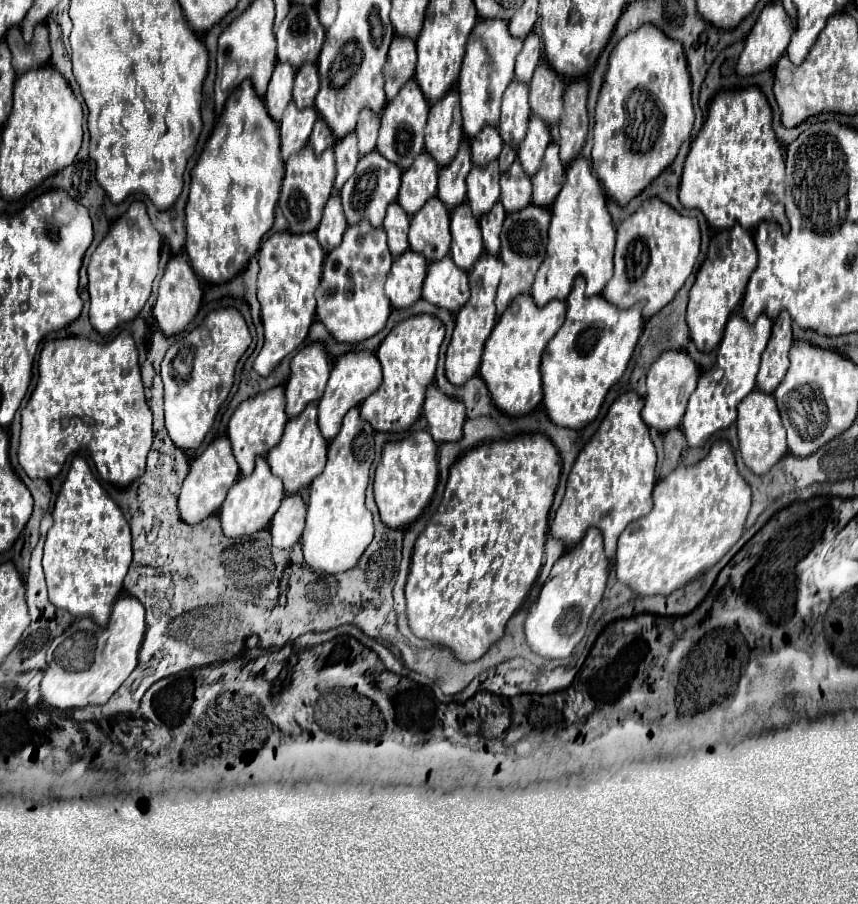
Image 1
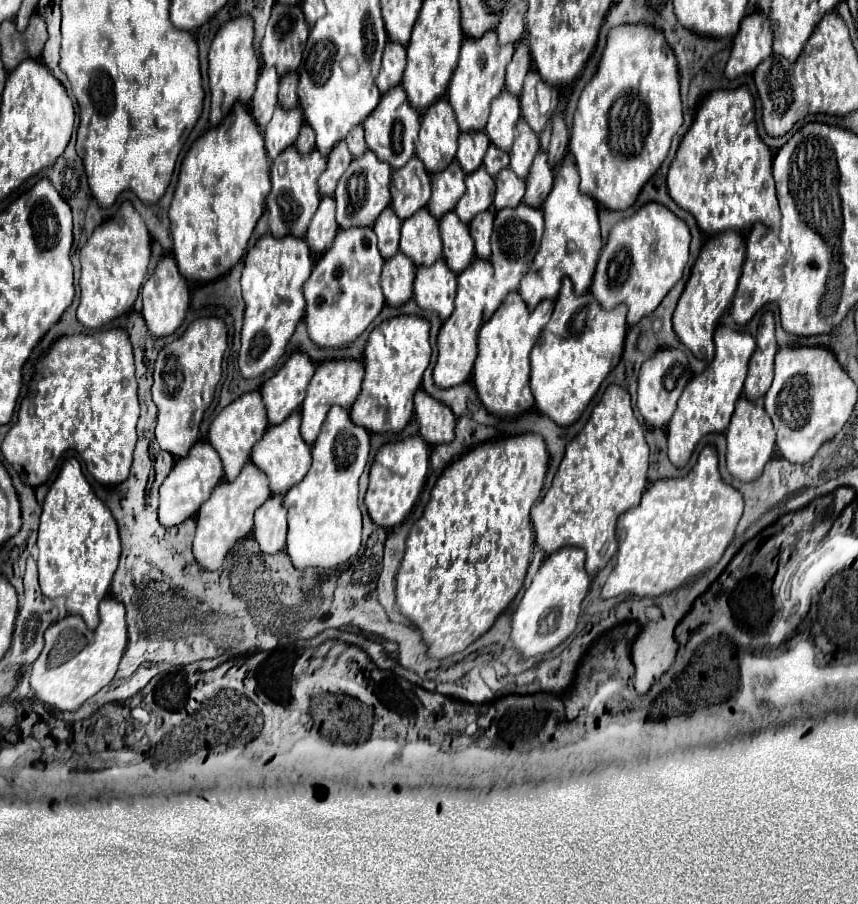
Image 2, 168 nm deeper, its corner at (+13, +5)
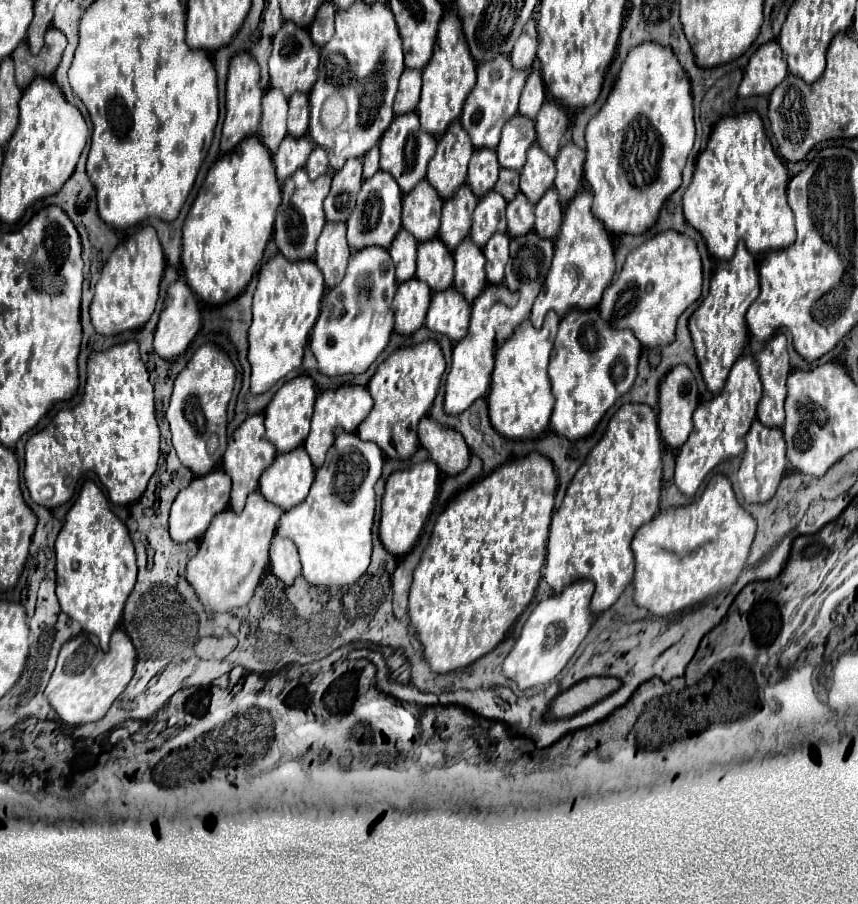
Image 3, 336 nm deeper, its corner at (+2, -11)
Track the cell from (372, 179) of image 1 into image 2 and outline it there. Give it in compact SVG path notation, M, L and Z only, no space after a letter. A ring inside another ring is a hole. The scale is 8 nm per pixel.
M366 152L360 158L354 158L348 170L342 174L342 180L336 186L336 222L340 228L352 226L372 226L380 212L390 204L390 164L378 160L374 152Z

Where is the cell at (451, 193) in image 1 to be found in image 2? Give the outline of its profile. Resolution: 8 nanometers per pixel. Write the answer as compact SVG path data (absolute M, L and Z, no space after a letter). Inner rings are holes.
M452 162L446 170L432 174L432 198L428 202L428 210L438 220L446 212L452 212L456 202L460 200L464 192L464 176L466 174L456 162Z

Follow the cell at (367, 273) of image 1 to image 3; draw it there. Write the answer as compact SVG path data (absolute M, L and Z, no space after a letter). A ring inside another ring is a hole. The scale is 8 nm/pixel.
M369 246L349 260L345 278L321 300L321 314L311 332L311 352L327 376L361 374L383 352L393 332L393 296L397 292L395 268L385 248Z

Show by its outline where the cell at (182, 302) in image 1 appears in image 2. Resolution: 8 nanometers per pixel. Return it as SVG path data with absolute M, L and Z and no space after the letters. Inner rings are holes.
M164 256L158 262L156 270L148 278L148 282L144 284L142 296L144 296L142 316L146 320L146 326L148 326L150 334L154 334L154 336L174 334L186 318L186 312L188 312L188 306L190 306L190 292L188 292L188 282L180 276L178 266L174 264L172 256Z

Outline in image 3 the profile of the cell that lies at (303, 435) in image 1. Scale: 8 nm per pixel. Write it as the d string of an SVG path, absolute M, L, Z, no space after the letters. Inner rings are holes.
M303 446L277 454L273 464L261 474L259 490L265 500L289 510L301 504L315 478L315 466Z

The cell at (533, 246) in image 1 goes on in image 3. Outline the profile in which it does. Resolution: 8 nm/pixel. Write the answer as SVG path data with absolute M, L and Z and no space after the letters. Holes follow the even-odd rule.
M535 230L523 234L523 236L511 238L511 244L509 244L509 262L507 262L507 268L505 268L505 284L507 284L507 288L511 292L519 292L519 300L509 310L507 318L497 326L497 344L507 340L507 336L511 336L513 328L529 318L531 306L533 306L537 294L541 292L541 284L545 280L545 272L549 270L551 260L553 260L553 242L539 238L539 234Z

